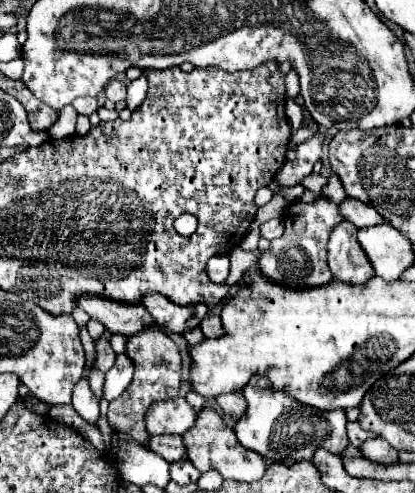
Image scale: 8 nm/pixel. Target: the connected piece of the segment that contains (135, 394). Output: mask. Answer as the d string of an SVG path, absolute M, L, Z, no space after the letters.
M147 328L141 334L135 334L133 338L129 338L125 354L133 360L133 366L135 366L133 382L117 400L109 404L107 422L111 424L113 432L123 432L131 436L135 442L139 442L139 446L149 450L147 442L151 436L147 434L147 428L145 428L145 414L151 408L151 404L159 400L177 398L181 388L181 356L179 356L177 344L157 328Z

